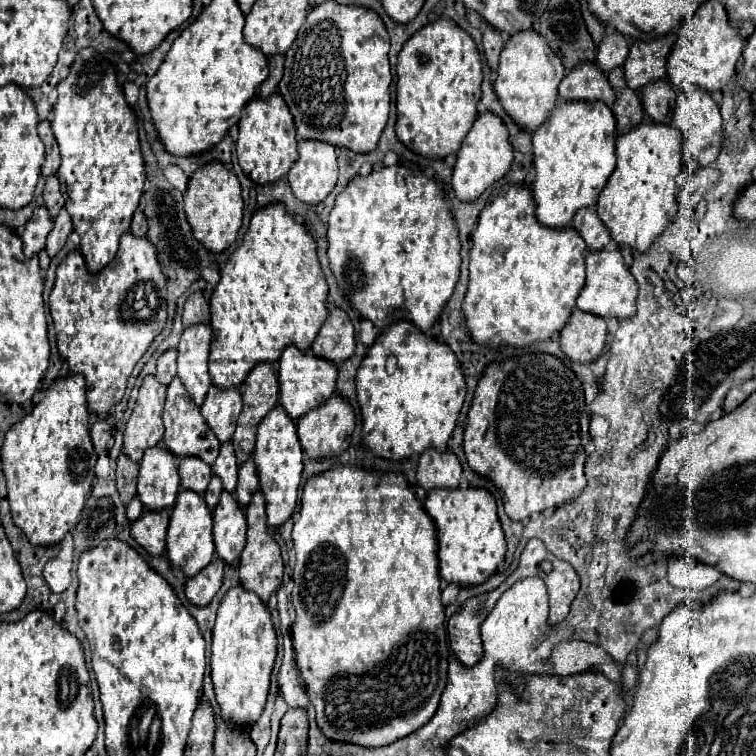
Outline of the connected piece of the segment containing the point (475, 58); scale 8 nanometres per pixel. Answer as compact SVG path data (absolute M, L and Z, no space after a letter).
M452 18L426 24L406 40L396 62L396 136L424 156L446 158L458 152L470 124L478 116L482 60L474 38Z

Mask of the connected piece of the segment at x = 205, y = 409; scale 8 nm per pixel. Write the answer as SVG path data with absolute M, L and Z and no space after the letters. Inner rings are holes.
M212 384L204 404L200 406L200 412L206 424L214 430L220 442L226 442L232 438L240 410L242 410L242 394L236 386L228 390L226 388L220 390Z

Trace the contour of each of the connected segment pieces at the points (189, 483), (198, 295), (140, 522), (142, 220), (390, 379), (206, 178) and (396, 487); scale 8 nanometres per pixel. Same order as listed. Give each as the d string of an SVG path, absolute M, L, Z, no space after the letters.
M182 456L182 460L178 460L178 466L180 466L182 488L202 494L210 482L212 468L208 464L202 464L198 456Z
M198 290L188 296L184 310L182 310L182 324L192 326L196 322L206 322L210 320L210 310L208 310L208 298L204 296L204 290Z
M168 510L146 512L132 524L132 536L150 554L162 554L166 548L168 530Z
M140 210L134 212L130 230L132 230L134 236L146 236L146 216L144 216L144 212L140 212Z
M400 320L386 328L370 346L356 376L358 404L364 424L364 444L382 458L402 460L426 448L446 450L456 426L466 378L458 358L442 340L436 340Z
M214 160L198 168L198 172L194 172L194 176L188 180L188 190L184 192L184 210L194 236L202 244L206 244L210 252L226 250L230 244L234 244L236 234L242 226L244 202L236 174L220 160Z
M336 464L334 468L312 476L304 490L300 502L300 516L292 530L292 542L296 548L296 564L294 564L294 590L292 590L292 606L294 606L294 622L292 622L292 640L294 654L300 674L306 684L308 698L316 708L316 722L326 738L352 742L360 746L386 746L392 744L422 724L426 724L440 702L440 694L446 686L446 670L448 670L448 642L444 630L444 606L440 600L440 578L438 578L438 548L436 548L436 524L422 508L422 502L416 498L414 488L408 484L402 472L388 472L384 476L376 470L366 470L354 464Z

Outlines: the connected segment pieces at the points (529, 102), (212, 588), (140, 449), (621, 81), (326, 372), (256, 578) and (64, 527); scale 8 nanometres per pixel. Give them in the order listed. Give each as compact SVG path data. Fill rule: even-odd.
M518 32L518 36L510 36L500 54L500 64L494 80L494 90L510 114L510 118L528 130L536 130L550 114L558 100L558 84L564 78L564 64L558 54L542 40L540 32Z
M212 560L202 572L198 572L198 576L188 578L186 598L196 606L206 606L222 586L224 566L226 564L222 560Z
M148 374L140 386L138 400L124 430L124 454L134 462L142 460L146 448L156 446L162 440L162 408L166 400L166 386Z
M618 66L608 72L608 80L616 92L616 102L614 102L614 116L616 116L616 126L618 132L628 132L636 124L644 120L644 108L640 102L640 96L636 90L630 90L624 78L624 66Z
M288 346L278 360L278 382L280 382L280 404L290 418L298 420L308 410L326 402L336 390L338 368L324 358L314 356L312 352L302 352L296 346Z
M258 490L252 496L252 502L246 506L246 520L248 520L248 538L246 538L246 546L240 554L240 582L246 590L256 592L260 596L262 602L268 602L268 596L272 592L276 592L276 588L282 582L282 572L284 572L284 562L280 556L280 546L274 540L272 534L268 534L268 524L266 524L266 504L264 504L264 496Z
M68 374L66 378L56 378L46 390L42 402L38 402L30 414L26 414L6 432L2 446L2 466L8 486L10 512L14 524L26 534L30 544L58 544L78 524L86 496L90 494L92 482L96 478L94 466L98 456L90 440L90 412L86 408L84 388L84 376Z

